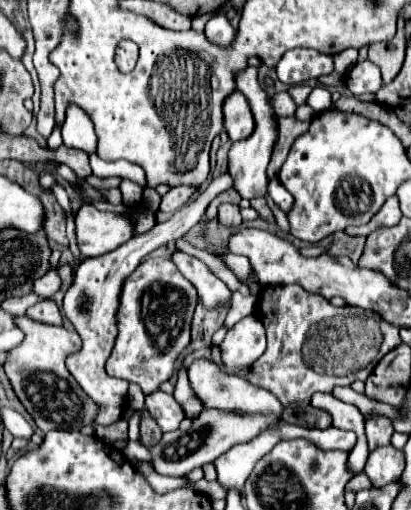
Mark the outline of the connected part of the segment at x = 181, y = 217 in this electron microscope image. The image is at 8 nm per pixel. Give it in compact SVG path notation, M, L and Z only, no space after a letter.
M223 172L221 176L213 178L213 182L207 186L207 190L203 194L199 194L193 202L185 204L183 208L179 208L167 222L155 224L147 234L131 238L129 242L125 242L123 246L119 246L117 250L113 250L109 254L83 260L83 264L77 268L75 280L63 298L63 314L69 318L69 322L75 326L77 334L81 336L81 348L79 348L79 352L69 354L65 358L65 364L67 364L69 372L75 376L75 380L79 382L79 386L87 392L87 396L93 398L93 402L99 406L99 412L95 416L95 424L109 426L109 424L121 420L123 412L127 408L129 382L111 378L105 372L105 362L111 354L111 348L113 348L113 342L117 336L115 314L119 312L119 290L123 290L125 278L141 264L141 260L145 256L149 256L149 252L157 250L159 246L163 246L171 240L181 238L189 228L193 228L203 218L211 200L229 188L231 188L231 174Z

